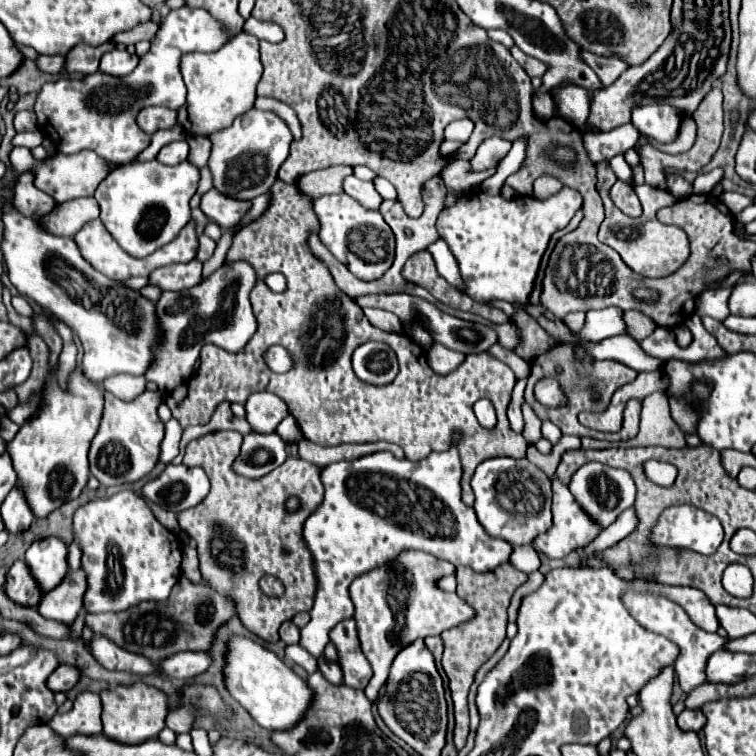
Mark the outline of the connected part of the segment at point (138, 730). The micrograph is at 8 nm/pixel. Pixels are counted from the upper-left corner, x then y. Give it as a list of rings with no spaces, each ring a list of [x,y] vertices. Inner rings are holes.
[[[135,683],[129,687],[117,687],[113,691],[103,691],[101,703],[103,703],[101,719],[105,723],[103,735],[109,737],[111,741],[117,741],[123,745],[139,745],[147,739],[157,737],[161,733],[161,729],[165,727],[167,697],[155,687]]]

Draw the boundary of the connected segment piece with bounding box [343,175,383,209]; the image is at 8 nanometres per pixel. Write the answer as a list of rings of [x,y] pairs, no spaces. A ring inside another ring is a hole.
[[[349,175],[345,181],[343,181],[343,191],[347,195],[351,195],[353,199],[357,199],[363,207],[367,209],[379,209],[381,205],[381,195],[375,191],[373,183],[371,181],[361,181],[353,175]]]

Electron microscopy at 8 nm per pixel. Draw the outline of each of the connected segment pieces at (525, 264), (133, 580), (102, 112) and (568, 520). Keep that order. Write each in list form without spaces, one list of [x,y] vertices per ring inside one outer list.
[[[563,187],[557,195],[537,201],[533,197],[519,195],[517,199],[503,199],[501,195],[487,193],[471,193],[463,195],[453,207],[445,207],[437,219],[437,233],[449,245],[451,253],[459,263],[459,271],[463,277],[463,289],[467,297],[477,303],[489,301],[509,301],[515,309],[511,321],[517,325],[519,343],[513,347],[515,355],[529,361],[537,355],[545,355],[547,351],[569,345],[561,339],[553,339],[527,311],[531,305],[529,297],[535,287],[535,279],[539,273],[541,257],[547,249],[551,235],[563,229],[577,209],[581,209],[581,195],[575,189]]]
[[[119,491],[105,499],[93,499],[79,507],[73,515],[73,535],[77,545],[83,551],[81,569],[87,575],[87,591],[83,599],[83,609],[87,613],[103,613],[103,611],[125,611],[143,601],[163,601],[173,585],[179,581],[179,565],[181,565],[181,543],[177,537],[165,529],[143,497],[135,491]]]
[[[181,7],[171,11],[151,41],[149,53],[139,59],[133,73],[119,79],[121,85],[117,85],[115,77],[99,71],[83,79],[59,79],[45,83],[35,103],[39,131],[51,137],[59,153],[71,155],[91,149],[115,165],[133,163],[151,141],[151,137],[135,123],[137,111],[149,105],[171,105],[171,109],[179,109],[185,103],[185,83],[179,71],[181,57],[193,51],[217,51],[227,41],[229,35],[205,9]]]
[[[553,479],[553,527],[537,535],[533,545],[549,557],[563,557],[577,547],[585,547],[599,535],[599,527],[575,503],[569,489]]]

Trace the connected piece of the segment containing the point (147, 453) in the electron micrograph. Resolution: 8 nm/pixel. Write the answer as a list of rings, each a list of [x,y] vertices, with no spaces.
[[[105,391],[105,407],[97,435],[89,449],[89,471],[103,485],[123,485],[145,477],[157,463],[159,443],[163,439],[163,423],[157,417],[157,407],[163,401],[163,393],[145,391],[133,401],[123,401]]]

